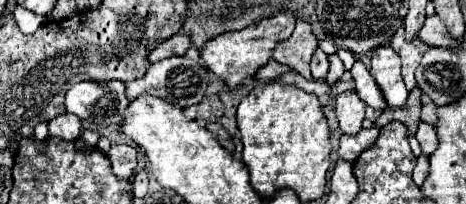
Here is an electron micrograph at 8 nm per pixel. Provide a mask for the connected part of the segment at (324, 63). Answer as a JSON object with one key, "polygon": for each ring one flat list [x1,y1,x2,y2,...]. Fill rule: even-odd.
{"polygon":[[317,49,313,53,313,59,311,59,311,75,313,75,313,79,325,79,327,77,327,69,329,69,327,55,321,49]]}

